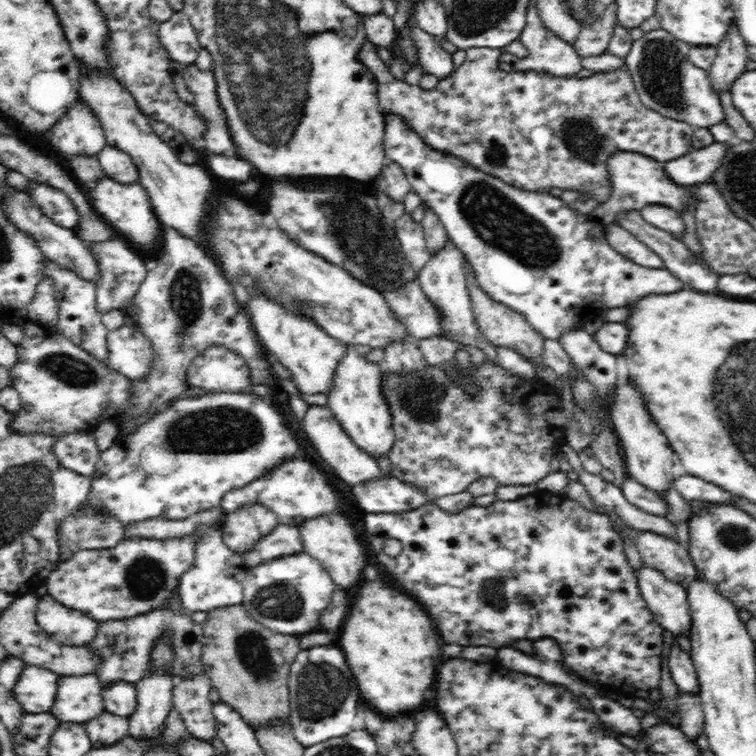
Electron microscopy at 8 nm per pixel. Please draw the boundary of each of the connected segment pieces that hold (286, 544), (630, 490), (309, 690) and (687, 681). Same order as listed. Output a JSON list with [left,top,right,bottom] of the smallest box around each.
[[239,523,303,569],[620,478,668,517],[290,646,356,746],[666,640,700,696]]

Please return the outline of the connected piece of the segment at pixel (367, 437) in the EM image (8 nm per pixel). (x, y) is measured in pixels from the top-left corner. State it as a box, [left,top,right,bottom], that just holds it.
[327,345,396,461]

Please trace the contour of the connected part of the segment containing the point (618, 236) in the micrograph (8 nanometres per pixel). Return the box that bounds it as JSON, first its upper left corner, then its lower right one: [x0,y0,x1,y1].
[604,223,665,268]

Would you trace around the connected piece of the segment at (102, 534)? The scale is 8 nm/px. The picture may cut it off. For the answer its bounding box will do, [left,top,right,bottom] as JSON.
[56,501,125,561]

